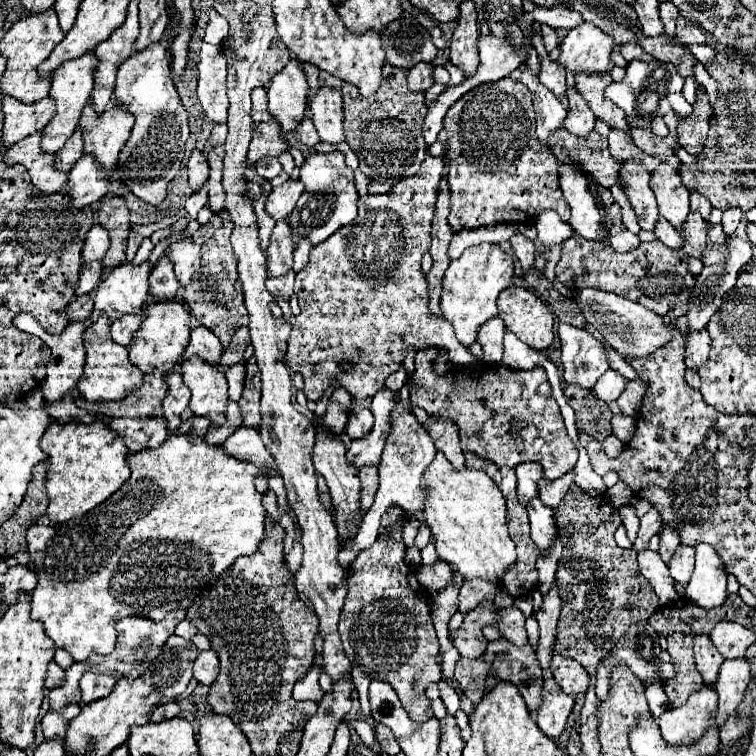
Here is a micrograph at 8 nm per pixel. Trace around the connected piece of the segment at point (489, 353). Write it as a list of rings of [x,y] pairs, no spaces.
[[[499,317],[485,321],[477,331],[477,343],[483,347],[485,363],[501,363],[503,359],[503,333],[505,325]]]

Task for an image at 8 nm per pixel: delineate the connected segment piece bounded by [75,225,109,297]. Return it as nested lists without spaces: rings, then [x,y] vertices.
[[[93,225],[85,239],[81,275],[79,275],[79,283],[75,287],[75,297],[87,295],[89,291],[93,291],[97,287],[97,283],[101,279],[101,271],[103,271],[103,257],[105,257],[107,245],[109,245],[107,231],[101,225]]]

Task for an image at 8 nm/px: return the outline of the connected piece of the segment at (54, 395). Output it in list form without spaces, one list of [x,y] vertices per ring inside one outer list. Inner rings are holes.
[[[19,313],[15,319],[13,319],[13,325],[23,331],[23,333],[33,333],[37,335],[49,349],[51,349],[51,359],[49,365],[47,365],[47,375],[43,379],[43,385],[41,385],[41,391],[43,391],[43,397],[47,403],[55,403],[63,397],[63,393],[71,391],[79,377],[83,375],[83,367],[85,367],[85,349],[83,349],[83,331],[85,331],[85,323],[71,323],[65,327],[65,331],[61,335],[49,335],[45,329],[39,327],[39,323],[27,315],[27,313]]]

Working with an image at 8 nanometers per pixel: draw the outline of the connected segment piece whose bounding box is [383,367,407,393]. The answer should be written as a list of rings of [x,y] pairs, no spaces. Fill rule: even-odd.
[[[401,367],[399,371],[395,371],[393,375],[389,375],[389,377],[387,377],[387,381],[385,381],[385,387],[383,387],[383,389],[389,389],[389,391],[397,393],[397,391],[405,385],[405,381],[407,381],[407,373],[405,373],[405,369]]]

